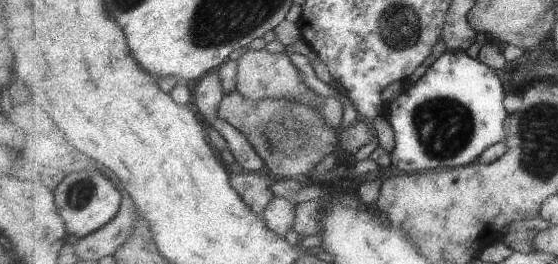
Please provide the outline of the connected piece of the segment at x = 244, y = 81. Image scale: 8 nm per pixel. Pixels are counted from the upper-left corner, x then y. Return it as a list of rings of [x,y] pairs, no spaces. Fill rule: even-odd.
[[[244,50],[237,55],[237,74],[235,75],[235,86],[247,99],[305,99],[307,103],[315,103],[319,111],[323,113],[323,119],[335,127],[335,131],[341,129],[343,123],[343,103],[339,97],[317,95],[301,77],[301,71],[293,63],[293,59],[286,52],[262,50]]]

